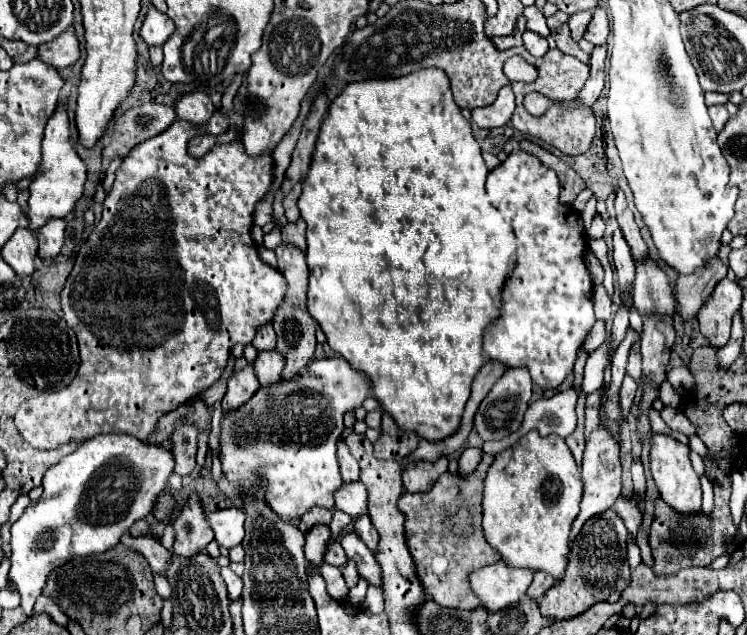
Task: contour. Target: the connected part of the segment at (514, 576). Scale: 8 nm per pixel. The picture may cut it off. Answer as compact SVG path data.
M499 560L497 564L473 572L471 588L479 596L481 604L493 612L519 602L525 596L531 578L533 572L529 568L511 568Z

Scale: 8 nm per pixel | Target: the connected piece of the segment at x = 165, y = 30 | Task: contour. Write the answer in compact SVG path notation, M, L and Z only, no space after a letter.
M151 6L145 20L143 20L139 34L149 48L163 46L169 40L169 36L173 34L173 20L167 14L163 14Z

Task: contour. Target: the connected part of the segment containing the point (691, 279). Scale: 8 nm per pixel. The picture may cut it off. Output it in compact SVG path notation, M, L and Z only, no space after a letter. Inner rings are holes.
M715 258L707 272L699 276L679 276L675 282L675 312L681 322L697 318L699 308L711 298L715 284L719 284L727 274L727 266Z

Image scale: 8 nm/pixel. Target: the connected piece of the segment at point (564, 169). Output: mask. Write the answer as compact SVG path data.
M521 140L519 146L521 146L521 150L537 156L545 166L549 166L551 170L557 172L557 176L561 180L561 200L563 200L563 204L571 204L577 198L577 194L581 190L585 190L585 182L581 180L581 176L569 164L559 160L555 154L547 152L545 148L541 148L541 146L537 146L529 140Z

